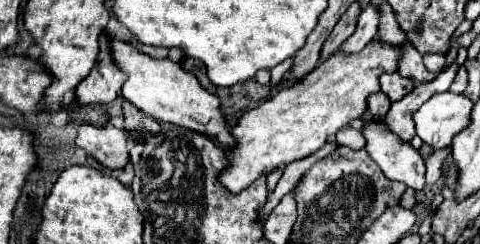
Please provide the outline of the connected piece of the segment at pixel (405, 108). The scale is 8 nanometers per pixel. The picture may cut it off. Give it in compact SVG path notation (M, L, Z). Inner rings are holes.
M454 64L444 68L438 78L434 82L426 82L422 86L416 86L410 94L406 94L402 100L394 102L388 110L388 114L384 116L384 124L388 126L390 132L394 132L402 142L410 142L414 138L414 122L412 122L412 114L434 94L446 92L450 88L450 84L454 82L456 70Z

